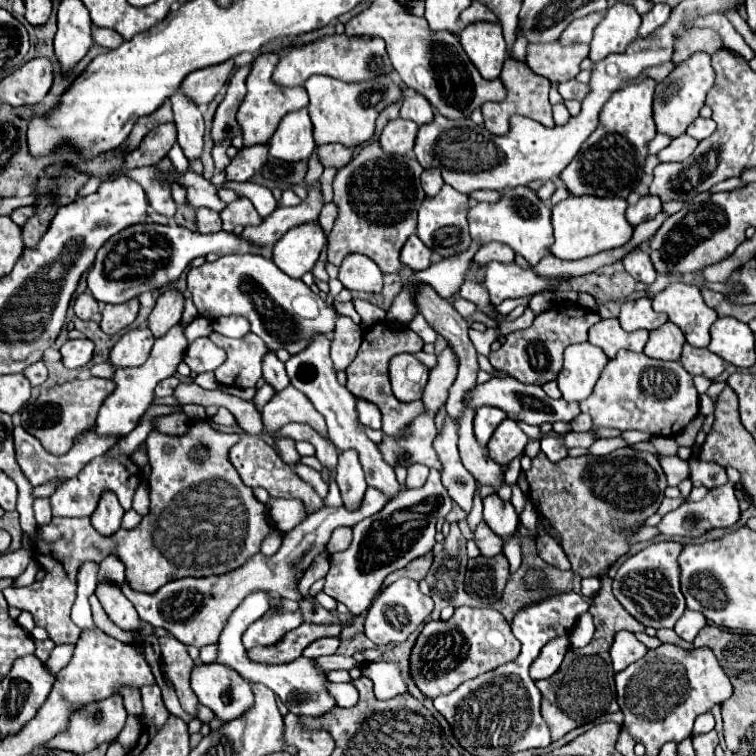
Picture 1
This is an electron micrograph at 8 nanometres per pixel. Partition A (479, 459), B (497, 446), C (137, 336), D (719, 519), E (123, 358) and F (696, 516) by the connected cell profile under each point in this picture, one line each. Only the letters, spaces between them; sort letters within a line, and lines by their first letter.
A
B
C E
D F

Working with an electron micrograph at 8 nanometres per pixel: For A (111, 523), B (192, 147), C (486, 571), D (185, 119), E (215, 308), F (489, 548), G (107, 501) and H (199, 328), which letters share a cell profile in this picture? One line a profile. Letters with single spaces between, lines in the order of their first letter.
A G
B D
C
E
F
H

